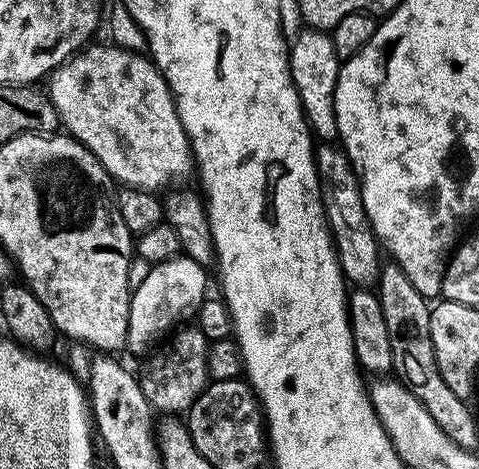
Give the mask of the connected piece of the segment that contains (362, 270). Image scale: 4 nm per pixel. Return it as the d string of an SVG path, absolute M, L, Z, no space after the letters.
M324 143L316 149L316 170L320 173L320 192L324 199L328 230L332 233L332 242L336 245L336 254L345 278L356 287L375 286L380 280L382 246L377 241L376 233L366 215L360 181L350 159L343 148L332 143Z

